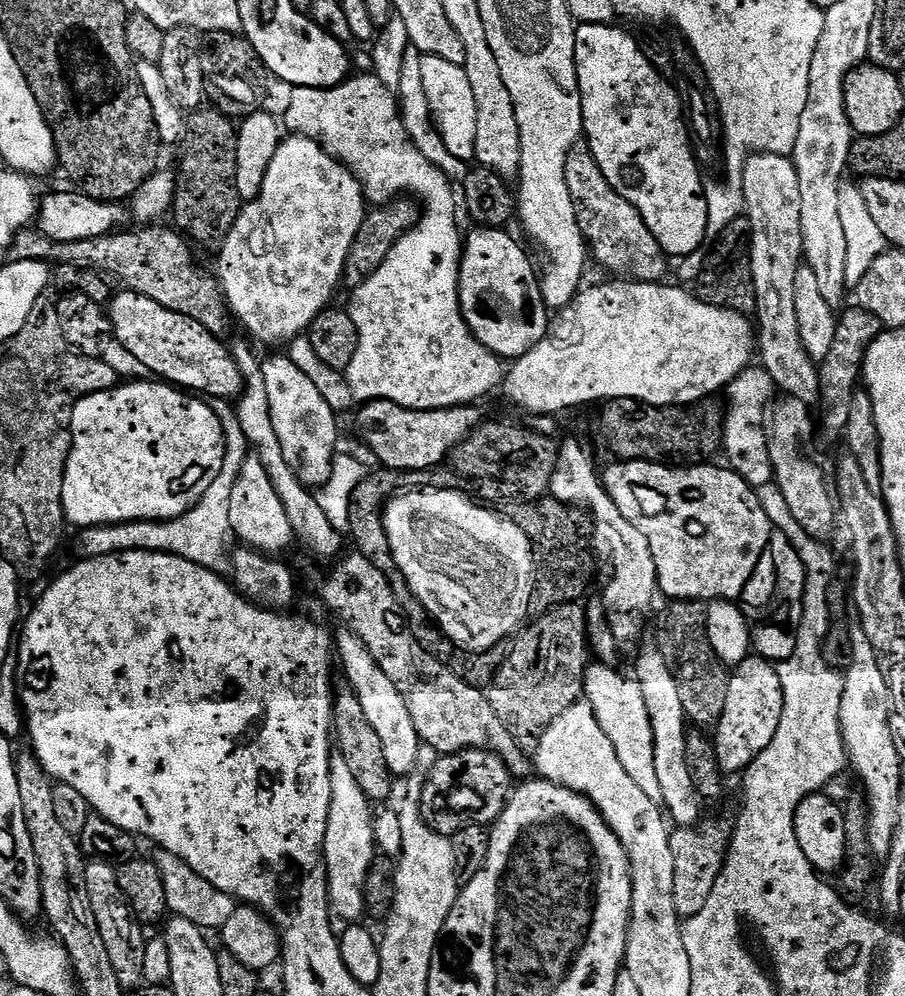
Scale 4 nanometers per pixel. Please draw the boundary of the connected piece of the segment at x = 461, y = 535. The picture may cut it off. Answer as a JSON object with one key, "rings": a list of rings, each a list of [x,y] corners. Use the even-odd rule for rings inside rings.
{"rings":[[[440,488],[437,492],[408,491],[409,490],[404,490],[393,496],[392,499],[388,501],[384,510],[384,529],[388,535],[388,541],[390,542],[392,561],[394,561],[398,566],[398,570],[406,578],[406,582],[412,588],[416,600],[422,602],[422,606],[428,611],[429,616],[431,616],[433,621],[438,625],[440,631],[446,633],[446,635],[451,638],[453,645],[459,646],[461,649],[469,652],[491,653],[493,651],[492,647],[494,647],[495,644],[502,643],[504,639],[507,641],[509,637],[529,619],[528,608],[530,612],[534,604],[534,561],[532,558],[532,543],[526,538],[526,534],[522,534],[520,527],[507,515],[495,516],[490,509],[483,508],[480,504],[475,504],[470,497],[463,496],[460,492],[451,492],[448,488]]]}

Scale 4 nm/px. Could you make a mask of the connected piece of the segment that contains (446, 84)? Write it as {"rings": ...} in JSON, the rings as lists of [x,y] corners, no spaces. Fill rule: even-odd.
{"rings":[[[424,54],[422,83],[429,98],[432,120],[447,149],[464,161],[475,161],[474,138],[478,138],[478,102],[474,100],[474,86],[470,86],[470,78],[466,78],[463,64],[446,62],[446,58]]]}

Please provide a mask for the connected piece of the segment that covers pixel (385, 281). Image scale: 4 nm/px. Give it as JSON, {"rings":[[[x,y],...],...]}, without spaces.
{"rings":[[[444,208],[441,212],[425,211],[421,215],[419,222],[396,243],[394,250],[390,250],[390,254],[386,254],[386,262],[382,262],[382,266],[378,266],[378,270],[374,270],[374,274],[370,274],[370,278],[366,278],[366,282],[362,282],[362,286],[358,286],[351,293],[352,305],[350,305],[350,311],[354,318],[354,326],[358,326],[358,350],[354,350],[354,358],[350,362],[348,369],[346,369],[346,375],[350,390],[357,401],[389,400],[403,408],[413,408],[414,410],[425,412],[435,408],[453,408],[459,404],[480,402],[476,400],[482,399],[487,392],[492,392],[495,388],[497,391],[501,387],[506,375],[506,368],[502,363],[501,357],[494,355],[490,349],[482,346],[482,342],[478,342],[478,338],[474,338],[474,334],[468,329],[468,323],[460,309],[461,255],[462,232],[460,236],[460,228],[456,225],[455,210]]]}

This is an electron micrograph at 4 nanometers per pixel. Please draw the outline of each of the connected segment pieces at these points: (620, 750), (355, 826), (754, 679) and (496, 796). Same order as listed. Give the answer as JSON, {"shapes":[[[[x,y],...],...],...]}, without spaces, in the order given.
{"shapes":[[[[608,662],[589,663],[584,672],[583,699],[594,710],[598,718],[598,726],[606,730],[606,738],[614,746],[622,767],[646,794],[646,798],[656,800],[660,787],[658,773],[654,768],[654,730],[650,726],[650,714],[646,710],[646,698],[642,696],[640,685],[635,679],[623,676],[612,669]]],[[[338,754],[332,758],[332,809],[324,839],[324,862],[328,865],[328,903],[335,915],[344,922],[360,922],[366,916],[364,891],[372,863],[378,859],[374,834],[373,805],[362,794],[346,758]]],[[[752,654],[731,673],[724,712],[716,723],[713,737],[715,754],[725,775],[747,771],[754,758],[773,741],[785,708],[785,696],[777,667]]],[[[468,748],[464,752],[449,752],[439,757],[424,785],[420,810],[424,821],[435,832],[451,838],[457,832],[466,830],[466,826],[497,823],[508,807],[508,797],[513,791],[512,771],[504,765],[500,756],[486,750]]]]}

